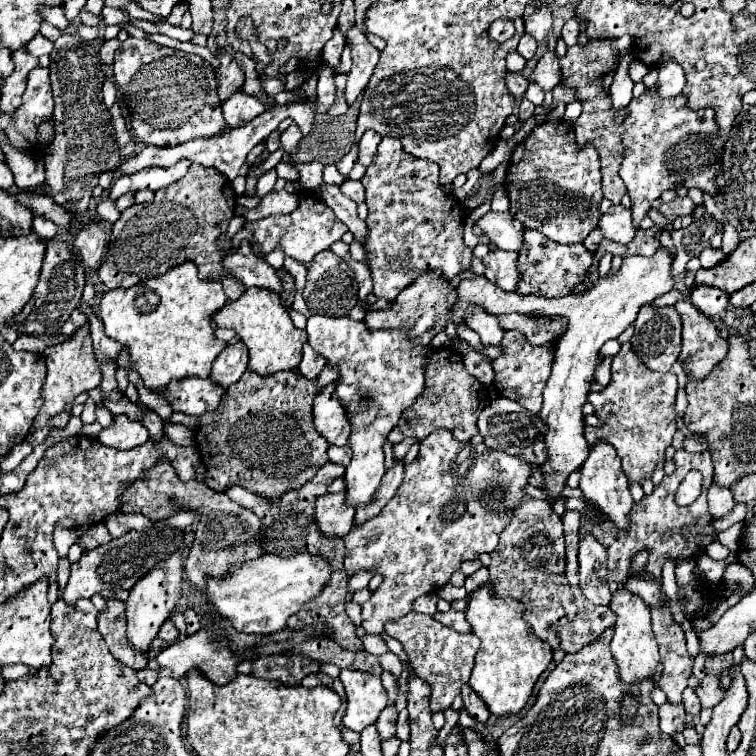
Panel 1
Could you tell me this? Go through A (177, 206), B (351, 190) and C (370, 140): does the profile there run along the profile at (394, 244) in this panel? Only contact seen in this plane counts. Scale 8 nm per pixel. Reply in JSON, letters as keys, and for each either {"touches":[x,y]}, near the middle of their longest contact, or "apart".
{"A":"apart","B":{"touches":[364,191]},"C":{"touches":[376,153]}}

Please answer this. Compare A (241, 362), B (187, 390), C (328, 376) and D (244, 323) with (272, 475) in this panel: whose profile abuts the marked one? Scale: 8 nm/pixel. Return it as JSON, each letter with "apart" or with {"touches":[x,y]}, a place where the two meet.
{"A":{"touches":[237,380]},"B":{"touches":[216,407]},"C":{"touches":[317,384]},"D":{"touches":[268,374]}}

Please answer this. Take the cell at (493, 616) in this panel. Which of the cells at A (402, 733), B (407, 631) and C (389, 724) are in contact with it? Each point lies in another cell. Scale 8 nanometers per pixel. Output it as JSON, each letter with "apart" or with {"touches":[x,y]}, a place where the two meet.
{"A":"apart","B":{"touches":[474,655]},"C":"apart"}

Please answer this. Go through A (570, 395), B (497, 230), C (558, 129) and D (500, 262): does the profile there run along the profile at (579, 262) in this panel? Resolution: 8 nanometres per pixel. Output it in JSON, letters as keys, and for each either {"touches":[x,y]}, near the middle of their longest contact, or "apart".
{"A":{"touches":[542,295]},"B":{"touches":[522,241]},"C":{"touches":[558,241]},"D":{"touches":[517,271]}}

